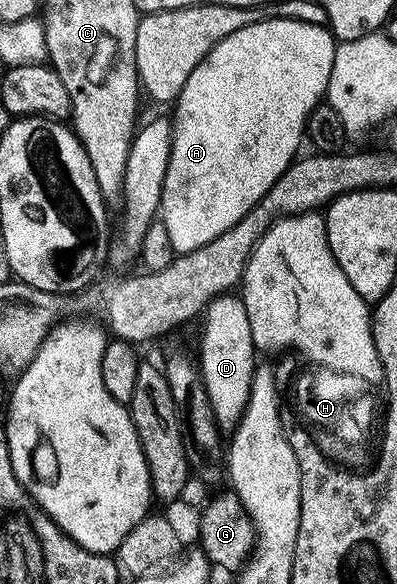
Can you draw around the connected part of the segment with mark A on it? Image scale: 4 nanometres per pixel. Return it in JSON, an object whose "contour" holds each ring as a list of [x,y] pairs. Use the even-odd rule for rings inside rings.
{"contour":[[[260,20],[251,26],[243,26],[243,30],[235,30],[235,34],[227,34],[213,47],[213,51],[199,62],[199,66],[187,78],[187,82],[181,90],[180,102],[174,103],[173,116],[171,115],[171,133],[169,161],[167,172],[161,190],[161,207],[159,209],[160,223],[167,226],[167,234],[171,237],[171,246],[174,253],[190,252],[207,242],[211,238],[219,238],[223,230],[231,230],[239,218],[243,218],[258,204],[271,190],[271,186],[277,179],[289,169],[295,157],[298,155],[297,147],[301,144],[301,138],[306,135],[306,120],[313,108],[322,103],[328,90],[328,79],[331,78],[332,63],[335,59],[337,44],[335,37],[328,27],[320,28],[307,22],[295,22],[294,20]]]}

